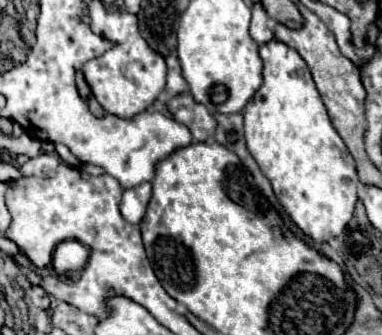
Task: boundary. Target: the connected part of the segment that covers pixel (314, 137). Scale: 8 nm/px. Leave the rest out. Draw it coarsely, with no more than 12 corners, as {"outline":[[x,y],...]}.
{"outline":[[260,48],[248,152],[314,242],[360,180],[300,54]]}

